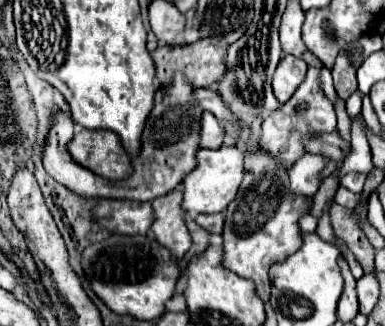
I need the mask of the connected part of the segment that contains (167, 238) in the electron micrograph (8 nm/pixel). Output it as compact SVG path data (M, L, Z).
M181 186L153 200L155 222L151 226L151 232L155 234L157 242L161 242L165 248L173 252L175 258L183 258L185 252L191 248L191 234L185 226L185 210L181 208L181 202Z

